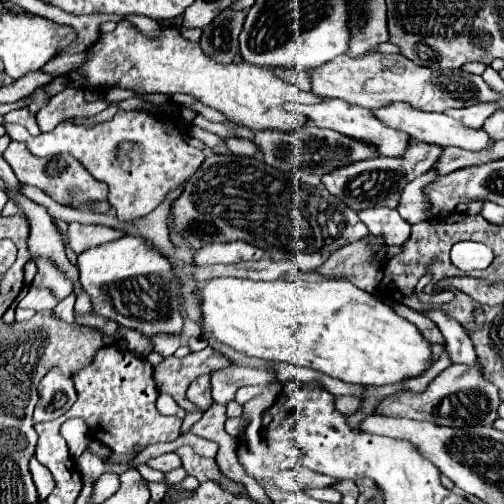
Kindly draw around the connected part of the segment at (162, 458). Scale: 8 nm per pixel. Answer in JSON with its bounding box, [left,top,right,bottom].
[149,453,181,473]

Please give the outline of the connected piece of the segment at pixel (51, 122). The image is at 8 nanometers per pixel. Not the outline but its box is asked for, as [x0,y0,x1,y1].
[37,86,109,131]

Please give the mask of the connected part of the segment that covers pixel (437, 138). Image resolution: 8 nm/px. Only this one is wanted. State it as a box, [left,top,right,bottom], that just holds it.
[371,103,491,151]

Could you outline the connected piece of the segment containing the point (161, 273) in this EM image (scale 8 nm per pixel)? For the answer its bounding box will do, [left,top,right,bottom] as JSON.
[77,235,183,337]

